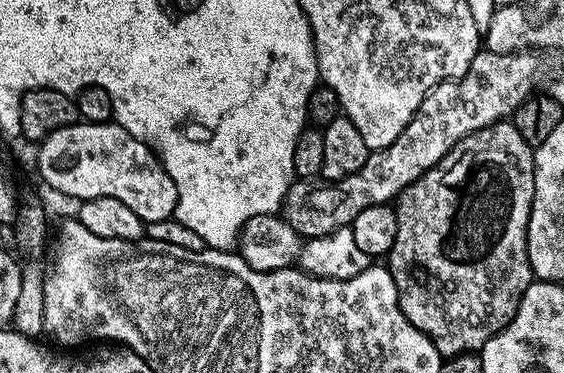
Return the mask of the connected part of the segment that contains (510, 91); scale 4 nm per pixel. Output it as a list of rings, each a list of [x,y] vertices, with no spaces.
[[[480,49],[468,67],[468,73],[436,85],[436,89],[424,97],[404,133],[400,133],[392,145],[371,151],[368,161],[364,161],[356,173],[333,181],[291,183],[286,201],[280,208],[281,218],[292,225],[298,235],[315,239],[350,226],[359,213],[372,205],[397,200],[404,188],[435,167],[460,140],[513,116],[518,106],[531,98],[533,91],[530,90],[542,71],[542,59],[538,55],[541,54],[534,49],[515,51],[513,55]]]

